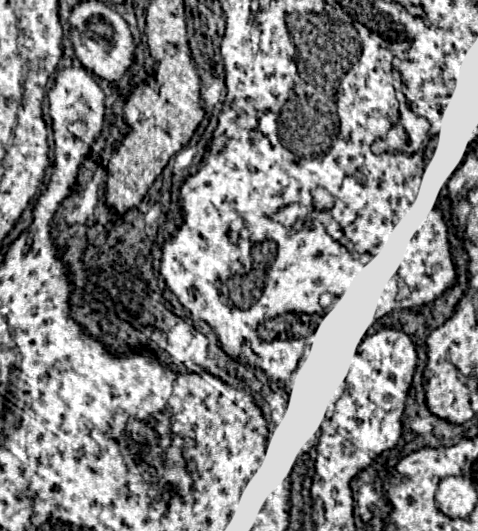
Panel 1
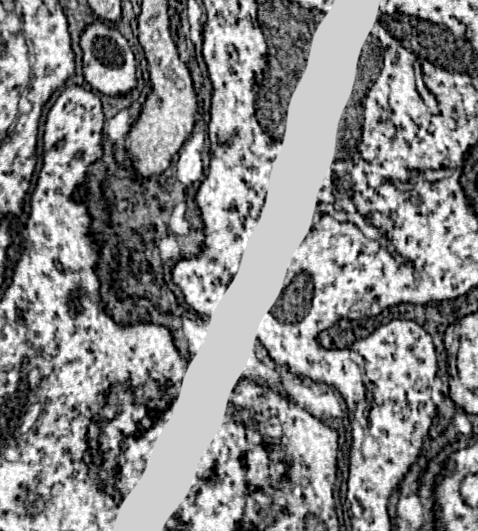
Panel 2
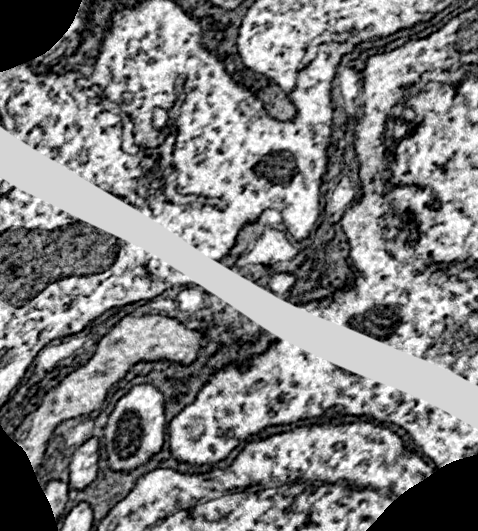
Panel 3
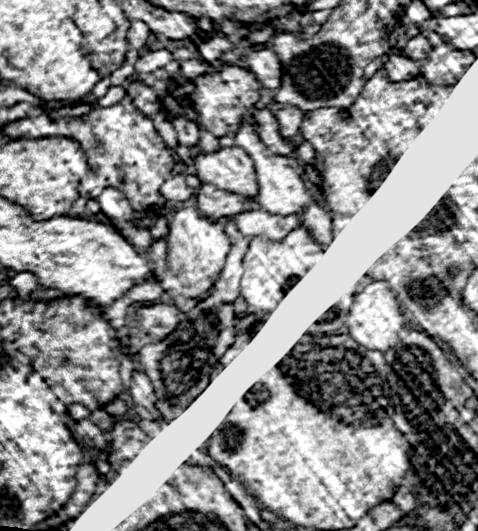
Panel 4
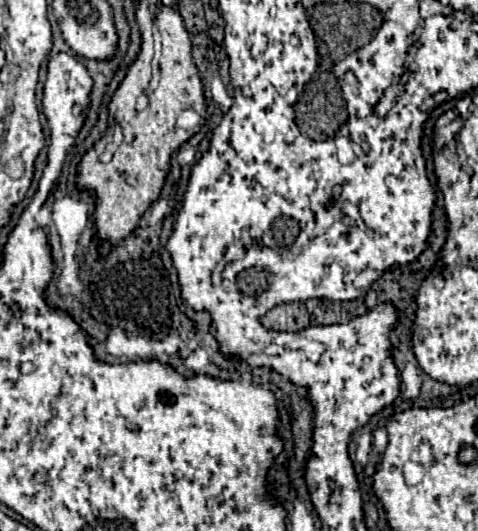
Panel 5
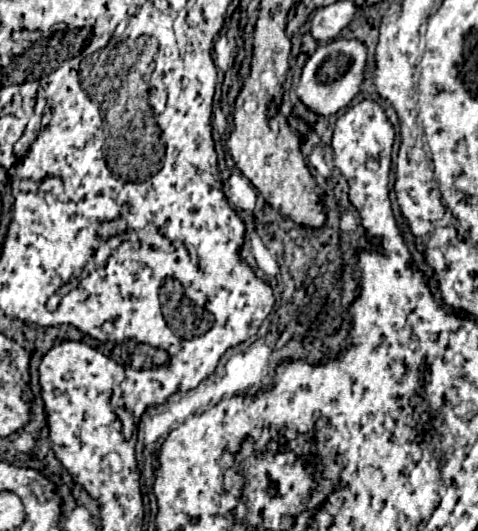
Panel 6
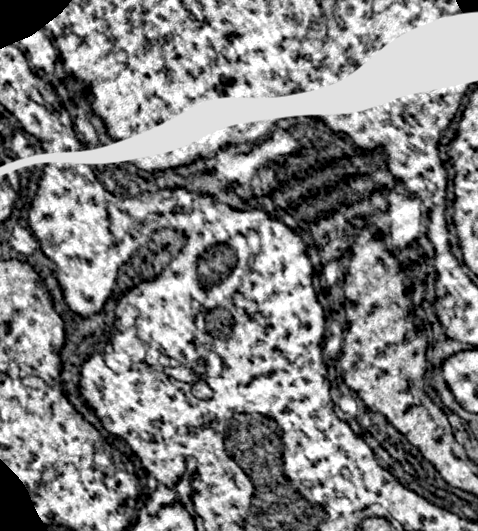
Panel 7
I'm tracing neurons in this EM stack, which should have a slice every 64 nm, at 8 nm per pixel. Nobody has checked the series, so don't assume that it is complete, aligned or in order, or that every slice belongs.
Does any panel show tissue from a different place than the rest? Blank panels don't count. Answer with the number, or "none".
4

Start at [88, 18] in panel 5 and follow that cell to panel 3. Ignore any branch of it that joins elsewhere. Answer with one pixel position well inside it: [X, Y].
[135, 431]

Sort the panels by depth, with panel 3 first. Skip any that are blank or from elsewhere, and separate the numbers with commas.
3, 2, 6, 1, 7, 5

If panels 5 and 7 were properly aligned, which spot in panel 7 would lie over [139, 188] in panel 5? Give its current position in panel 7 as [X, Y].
[366, 274]

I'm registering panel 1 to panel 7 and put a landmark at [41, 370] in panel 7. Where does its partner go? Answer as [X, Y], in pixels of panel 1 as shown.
[464, 313]

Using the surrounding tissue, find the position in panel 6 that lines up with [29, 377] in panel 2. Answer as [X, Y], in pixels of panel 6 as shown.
[421, 394]

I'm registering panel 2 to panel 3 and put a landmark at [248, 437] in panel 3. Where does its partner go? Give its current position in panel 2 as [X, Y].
[47, 162]

